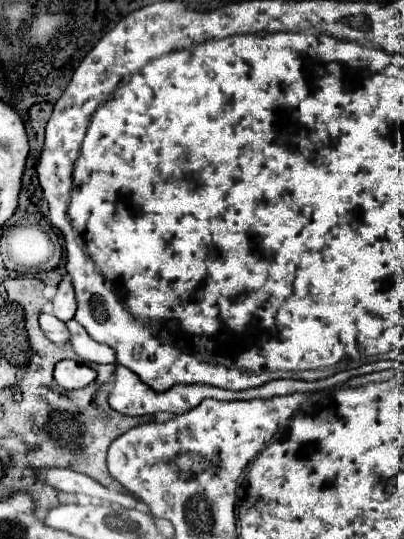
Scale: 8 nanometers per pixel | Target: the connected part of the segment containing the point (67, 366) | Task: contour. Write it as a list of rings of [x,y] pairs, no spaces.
[[[64,359],[54,369],[54,379],[62,389],[82,389],[96,381],[96,371],[88,365],[80,365],[76,361]]]

